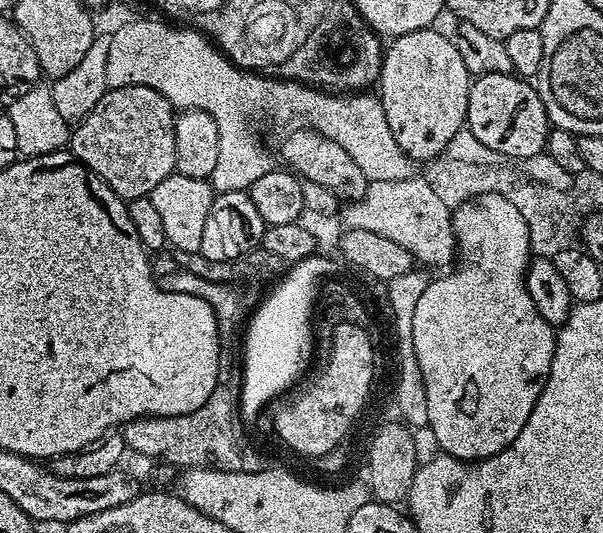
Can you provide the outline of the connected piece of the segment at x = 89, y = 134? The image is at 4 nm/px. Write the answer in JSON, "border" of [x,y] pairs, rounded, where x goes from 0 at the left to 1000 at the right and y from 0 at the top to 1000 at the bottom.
{"border":[[[240,159],[181,167],[169,186],[118,244],[116,285],[156,328],[163,328],[206,379],[250,366],[292,315],[292,223],[285,195]]]}

